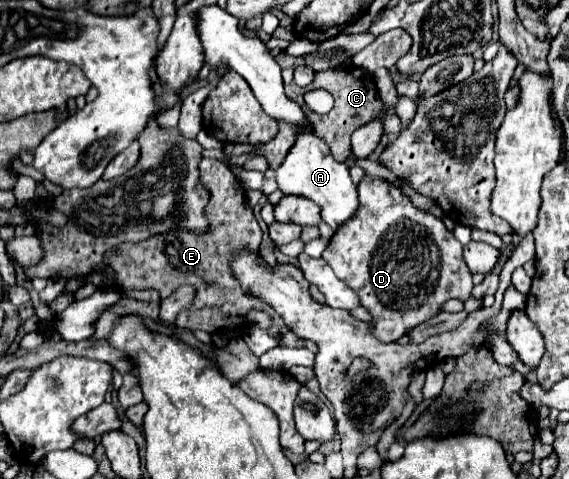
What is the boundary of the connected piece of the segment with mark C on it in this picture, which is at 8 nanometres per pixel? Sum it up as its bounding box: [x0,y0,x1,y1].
[285,66,403,162]

